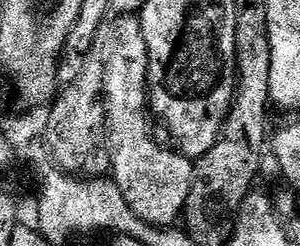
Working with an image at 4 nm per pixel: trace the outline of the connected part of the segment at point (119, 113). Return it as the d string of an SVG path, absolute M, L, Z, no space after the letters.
M119 17L114 24L114 47L108 50L114 66L110 66L110 78L106 78L106 90L110 90L110 126L114 126L112 179L139 223L163 228L173 226L183 217L188 192L194 183L195 163L173 148L165 150L150 135L152 118L148 113L146 85L148 44L144 44L141 17Z

